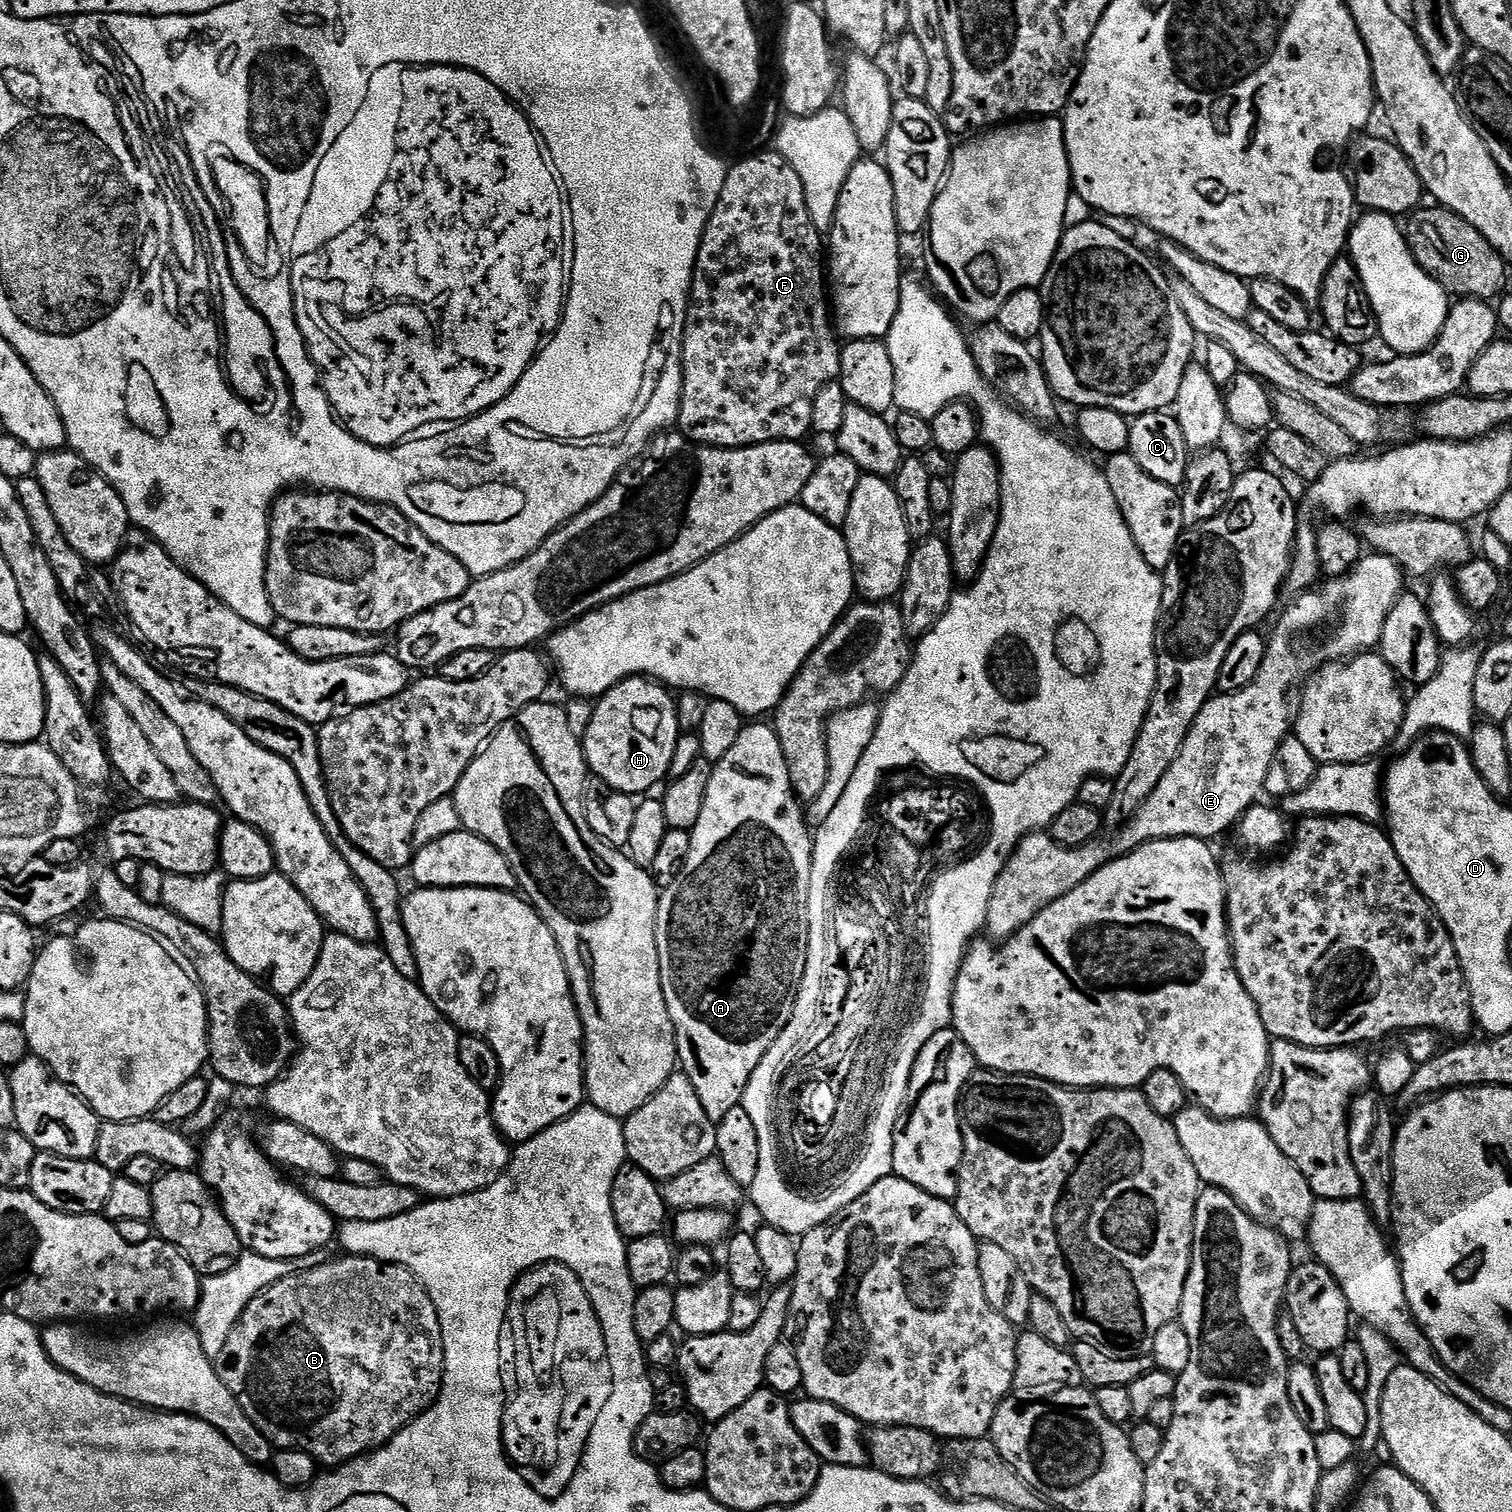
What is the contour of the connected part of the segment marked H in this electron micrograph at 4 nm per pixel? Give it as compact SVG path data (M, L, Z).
M632 676L613 686L595 701L594 718L590 718L590 730L586 730L582 738L584 761L588 763L591 775L602 778L602 782L614 786L614 790L626 792L636 798L641 794L651 793L648 791L660 779L663 781L667 777L670 758L674 758L674 746L681 734L673 693L665 685L649 677Z

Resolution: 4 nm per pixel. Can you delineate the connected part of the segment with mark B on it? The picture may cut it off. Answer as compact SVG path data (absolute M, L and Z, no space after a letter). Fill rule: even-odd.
M348 1254L343 1258L345 1260L332 1260L329 1264L317 1263L310 1270L282 1278L278 1283L271 1284L266 1291L258 1293L238 1318L234 1330L230 1330L230 1338L226 1338L226 1346L222 1346L222 1354L214 1358L218 1378L226 1390L238 1398L238 1406L246 1410L246 1418L254 1422L256 1429L267 1438L273 1449L305 1452L313 1456L320 1466L339 1466L350 1460L359 1460L361 1456L387 1444L407 1424L435 1404L444 1384L442 1326L438 1322L438 1310L430 1294L420 1285L420 1279L400 1264L386 1264L372 1256Z

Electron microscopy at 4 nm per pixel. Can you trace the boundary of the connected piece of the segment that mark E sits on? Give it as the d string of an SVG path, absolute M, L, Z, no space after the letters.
M1366 554L1344 576L1325 579L1319 586L1299 593L1293 599L1296 601L1281 614L1280 621L1273 626L1272 636L1270 632L1262 670L1258 670L1256 680L1237 692L1213 695L1206 706L1202 706L1198 718L1194 718L1194 726L1190 726L1190 734L1186 734L1186 742L1182 742L1182 750L1178 750L1178 758L1174 758L1170 770L1166 770L1166 775L1162 782L1158 782L1154 794L1146 798L1146 802L1132 815L1131 820L1113 835L1116 837L1112 841L1097 838L1089 844L1083 844L1081 848L1067 848L1043 831L1034 832L1020 841L1020 845L1013 850L1012 857L1006 862L1002 874L998 874L994 882L994 890L988 903L987 935L996 942L1010 939L1046 906L1062 898L1062 894L1070 894L1070 890L1082 886L1082 882L1086 882L1086 878L1093 876L1103 864L1115 857L1128 855L1138 846L1152 840L1173 840L1179 836L1213 838L1212 836L1222 835L1231 824L1233 827L1261 799L1266 778L1274 771L1275 764L1272 763L1275 760L1277 763L1282 745L1289 739L1290 725L1294 720L1293 709L1288 709L1288 695L1292 692L1292 684L1303 685L1312 673L1326 664L1343 662L1359 656L1361 652L1375 649L1382 638L1386 618L1390 618L1390 610L1394 610L1396 601L1405 591L1404 580L1406 581L1406 574L1390 557Z

